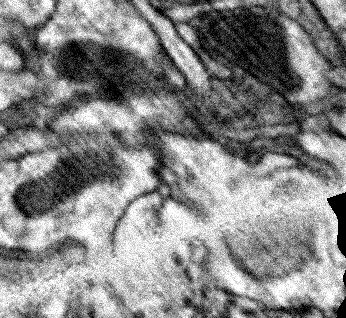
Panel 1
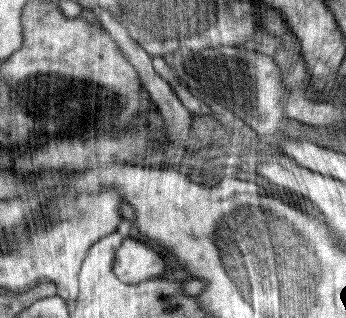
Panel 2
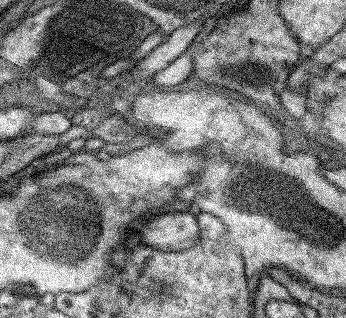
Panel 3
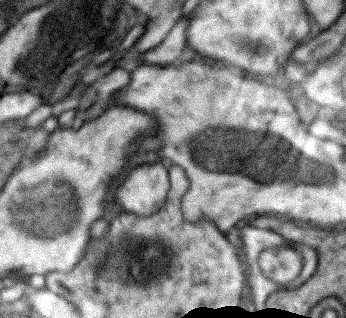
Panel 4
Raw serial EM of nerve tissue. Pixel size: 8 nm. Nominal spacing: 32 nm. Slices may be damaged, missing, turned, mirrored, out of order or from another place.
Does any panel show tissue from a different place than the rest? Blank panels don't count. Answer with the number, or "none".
none

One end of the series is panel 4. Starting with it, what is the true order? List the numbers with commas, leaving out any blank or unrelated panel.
4, 3, 1, 2

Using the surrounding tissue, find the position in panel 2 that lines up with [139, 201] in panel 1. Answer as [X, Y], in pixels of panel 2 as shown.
[101, 243]

